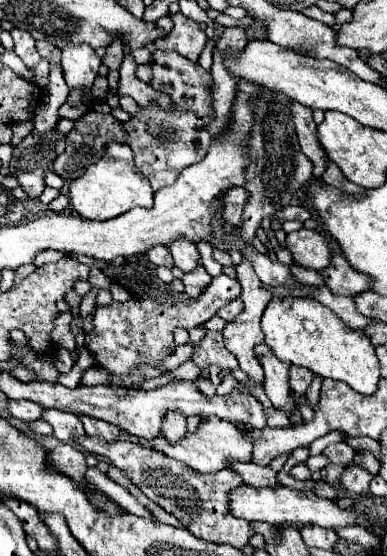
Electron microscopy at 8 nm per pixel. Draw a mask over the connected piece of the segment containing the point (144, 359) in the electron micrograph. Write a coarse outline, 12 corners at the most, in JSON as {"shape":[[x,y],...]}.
{"shape":[[240,284],[194,300],[144,296],[92,310],[84,346],[112,376],[162,368],[174,328],[212,318]]}

